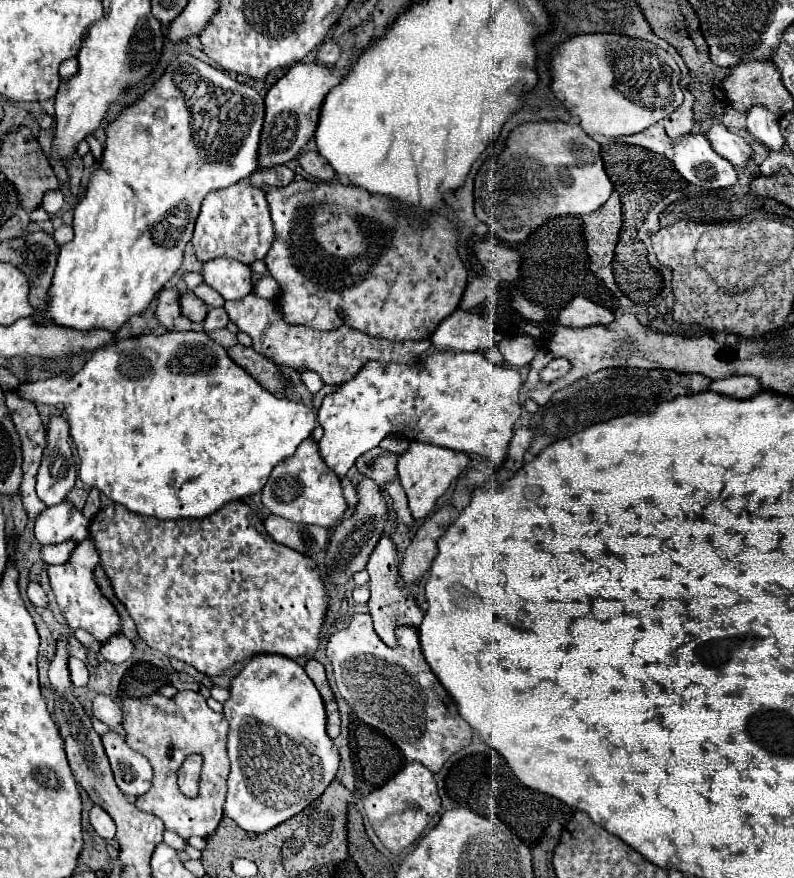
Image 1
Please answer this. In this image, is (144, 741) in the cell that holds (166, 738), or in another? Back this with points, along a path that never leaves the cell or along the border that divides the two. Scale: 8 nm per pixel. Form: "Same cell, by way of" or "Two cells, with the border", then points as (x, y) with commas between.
Same cell, by way of (155, 735)

